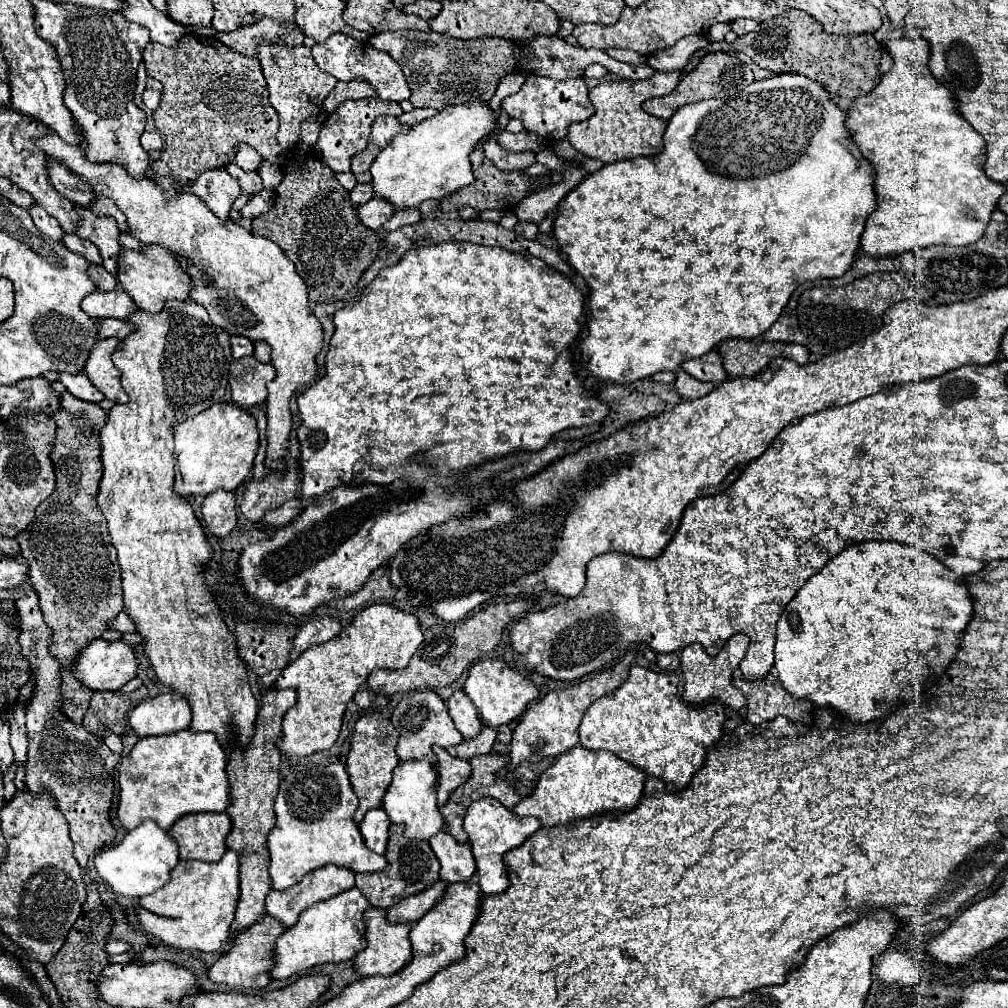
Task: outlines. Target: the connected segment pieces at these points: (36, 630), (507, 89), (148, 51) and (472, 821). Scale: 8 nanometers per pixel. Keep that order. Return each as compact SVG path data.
M19 584L13 590L19 590L21 596L15 600L17 608L17 622L19 622L19 646L21 646L21 656L29 660L29 678L33 680L33 696L29 700L29 706L25 708L27 712L27 736L29 736L29 758L25 762L25 784L31 792L41 792L49 790L53 792L57 806L61 808L63 816L69 822L71 828L71 840L75 846L75 858L81 868L87 866L89 858L93 858L101 848L107 848L113 844L115 838L115 828L109 822L109 808L113 800L113 776L115 776L115 764L119 762L119 754L111 752L101 738L97 738L93 732L89 732L83 724L77 724L69 720L63 712L63 696L61 696L61 664L57 658L51 654L51 640L53 640L53 630L47 626L43 620L43 612L39 608L39 598L33 590L31 584Z
M520 72L507 75L499 83L493 98L489 101L489 106L493 111L498 112L501 102L507 96L516 94L526 79Z
M189 34L177 48L161 48L159 44L149 44L143 52L143 62L147 76L163 84L159 108L153 112L155 128L165 136L165 150L161 150L161 160L153 162L153 170L159 176L171 176L183 188L191 186L201 172L209 168L221 168L233 160L233 148L239 142L253 146L265 160L277 164L283 160L285 150L277 144L275 132L279 128L279 118L267 100L267 86L261 74L261 64L255 58L247 58L217 38Z
M481 798L473 802L465 814L463 828L469 836L471 852L477 864L477 876L479 876L479 886L483 894L499 894L505 892L509 886L507 872L503 866L503 854L519 844L523 844L531 834L539 830L541 822L537 818L527 818L527 816L517 816L513 810L507 810L499 800L495 798Z

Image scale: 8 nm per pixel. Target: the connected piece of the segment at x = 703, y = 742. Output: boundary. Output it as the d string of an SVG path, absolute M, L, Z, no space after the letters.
M633 666L629 672L629 678L617 690L595 700L585 712L579 726L581 746L589 750L609 750L617 754L621 760L631 762L647 775L653 774L661 778L668 792L685 788L693 778L693 774L699 770L699 762L703 762L707 748L721 738L725 708L721 702L709 702L709 704L683 702L677 694L677 684L679 684L679 678L675 674L663 674L663 672L659 674L641 666Z

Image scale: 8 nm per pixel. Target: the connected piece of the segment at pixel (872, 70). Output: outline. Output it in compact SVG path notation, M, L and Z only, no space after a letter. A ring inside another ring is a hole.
M793 10L783 16L775 16L765 24L757 24L757 28L745 36L739 36L733 44L717 42L709 44L707 50L699 50L693 54L691 62L683 68L683 74L693 70L697 60L701 60L707 52L743 52L753 58L759 68L765 68L773 74L803 74L817 84L821 84L829 94L839 96L861 96L873 90L879 84L879 58L881 44L873 38L873 34L861 36L833 36L821 32L821 24L813 20L813 16Z

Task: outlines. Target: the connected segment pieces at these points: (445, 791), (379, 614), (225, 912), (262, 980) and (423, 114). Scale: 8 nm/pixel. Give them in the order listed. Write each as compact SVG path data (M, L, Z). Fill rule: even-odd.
M433 746L433 752L437 754L437 774L439 774L439 784L437 784L437 802L439 806L447 804L451 792L461 786L469 778L469 762L461 758L453 758L447 754L447 750Z
M375 604L375 606L361 610L353 618L353 622L341 630L339 636L331 638L329 642L325 642L321 646L307 648L299 658L289 662L273 686L279 690L295 688L295 692L297 692L297 704L293 708L289 708L289 712L286 712L282 723L282 734L276 742L281 754L309 756L313 752L331 748L339 736L345 706L353 698L353 694L359 690L359 686L365 684L369 672L375 668L389 668L389 670L391 668L405 668L421 642L423 642L423 634L421 634L417 616L405 614L405 612L401 612L393 606L387 606L387 604Z
M227 850L219 862L179 860L171 873L171 880L157 892L139 898L139 904L165 918L189 920L189 932L183 936L181 950L215 952L223 948L229 938L229 926L235 918L235 906L239 900L239 860L233 850ZM195 930L195 932L193 932ZM195 934L195 936L193 936Z
M271 916L261 918L257 924L247 928L245 932L239 932L229 948L227 954L223 954L209 970L207 978L215 984L227 984L233 990L243 990L243 988L265 988L269 984L267 970L271 966L271 950L277 940L277 936L285 930L283 924L277 924Z
M415 108L415 110L411 110L411 112L403 112L403 114L399 116L399 120L401 120L403 124L415 126L415 124L423 122L425 118L431 118L431 116L435 116L435 114L437 114L437 110L433 110L433 108Z

